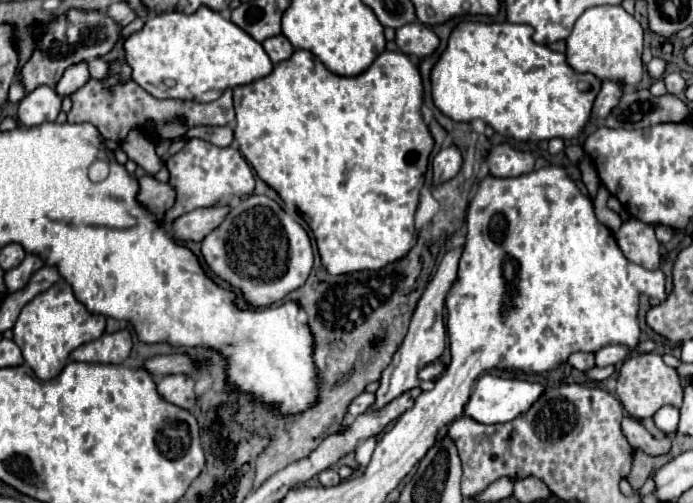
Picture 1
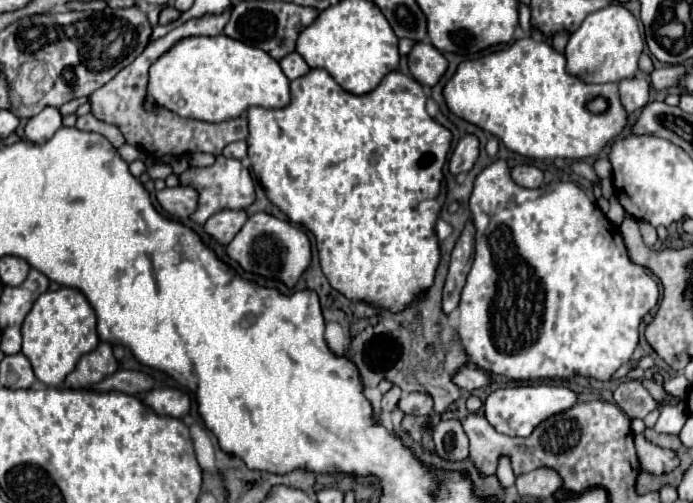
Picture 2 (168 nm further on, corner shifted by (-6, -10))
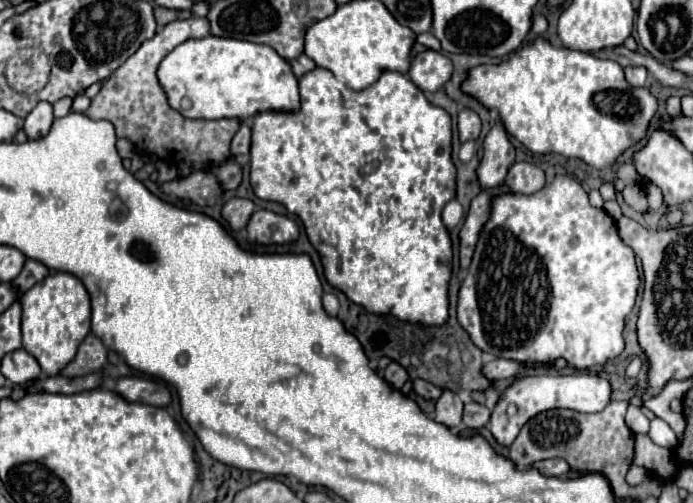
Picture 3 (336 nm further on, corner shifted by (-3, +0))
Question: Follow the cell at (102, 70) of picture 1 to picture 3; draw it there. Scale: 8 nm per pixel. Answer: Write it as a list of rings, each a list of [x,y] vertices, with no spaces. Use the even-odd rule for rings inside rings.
[[[205,18],[175,20],[167,24],[155,38],[141,44],[141,48],[123,62],[119,70],[105,80],[101,92],[93,98],[91,108],[85,112],[91,118],[107,118],[113,122],[117,136],[127,138],[139,150],[155,154],[161,160],[173,164],[191,164],[193,172],[209,170],[211,166],[221,166],[231,158],[231,140],[239,130],[239,120],[189,120],[173,110],[167,102],[167,94],[157,80],[157,68],[161,60],[181,42],[191,38],[205,38],[209,34],[209,24]]]

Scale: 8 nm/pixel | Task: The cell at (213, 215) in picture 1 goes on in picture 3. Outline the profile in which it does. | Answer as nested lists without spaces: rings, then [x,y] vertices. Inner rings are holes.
[[[231,198],[229,202],[225,202],[223,206],[223,218],[229,222],[229,226],[233,230],[241,230],[247,226],[251,214],[255,210],[255,204],[247,198]]]

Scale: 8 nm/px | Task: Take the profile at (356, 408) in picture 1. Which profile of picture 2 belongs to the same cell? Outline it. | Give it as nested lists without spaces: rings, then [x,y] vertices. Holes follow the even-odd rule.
[[[392,388],[390,392],[386,392],[382,396],[382,402],[380,402],[380,412],[392,412],[398,404],[398,398],[400,398],[400,388]]]

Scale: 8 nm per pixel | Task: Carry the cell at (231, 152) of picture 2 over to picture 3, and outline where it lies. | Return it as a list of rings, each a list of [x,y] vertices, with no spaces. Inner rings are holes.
[[[243,122],[231,142],[231,154],[233,156],[249,154],[249,146],[251,146],[251,126],[249,126],[249,122]]]

